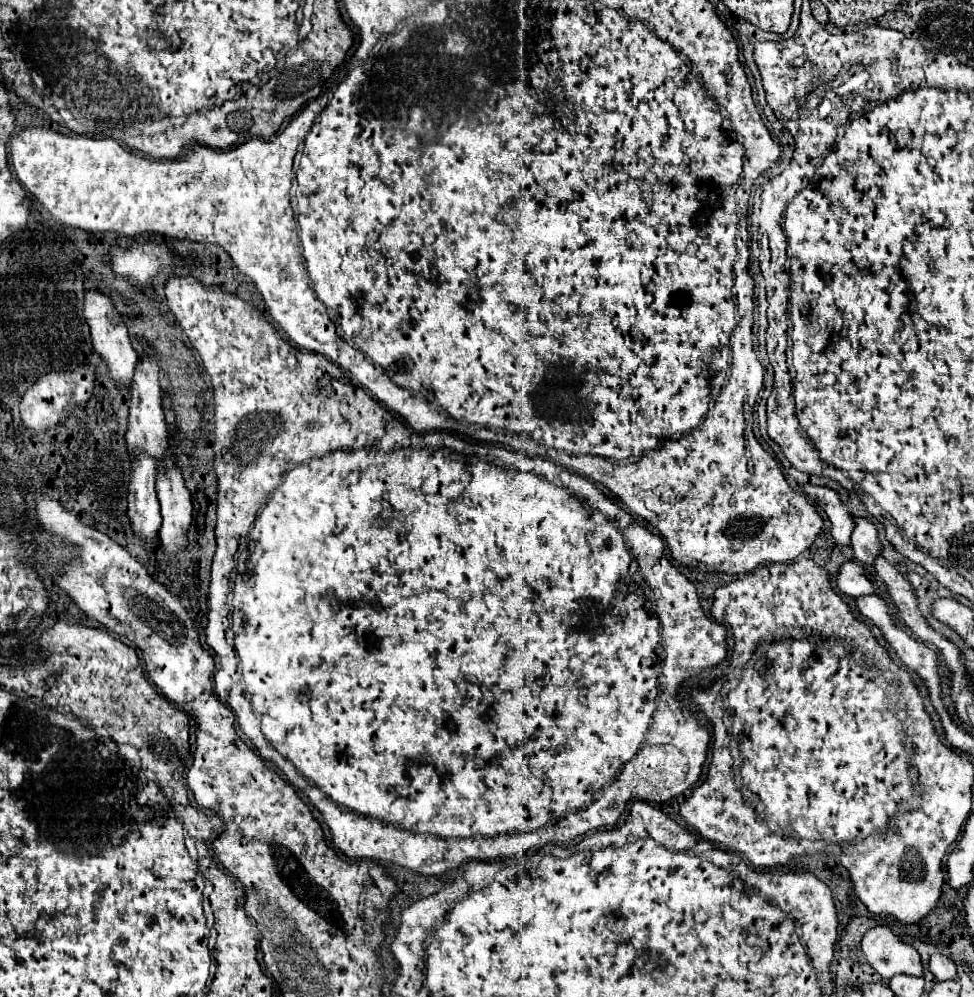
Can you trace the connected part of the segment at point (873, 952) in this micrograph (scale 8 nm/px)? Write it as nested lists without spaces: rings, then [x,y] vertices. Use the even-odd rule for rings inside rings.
[[[873,927],[873,931],[867,931],[861,947],[867,955],[867,961],[885,979],[895,975],[923,975],[919,953],[911,945],[901,943],[889,927]]]

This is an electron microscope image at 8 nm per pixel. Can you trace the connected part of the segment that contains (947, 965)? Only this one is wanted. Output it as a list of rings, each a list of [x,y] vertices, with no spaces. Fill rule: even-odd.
[[[933,955],[929,961],[929,971],[935,975],[935,981],[957,981],[955,963],[945,955]]]

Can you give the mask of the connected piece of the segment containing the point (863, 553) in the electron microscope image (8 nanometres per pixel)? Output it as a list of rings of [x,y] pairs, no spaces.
[[[855,519],[855,531],[851,535],[851,549],[859,563],[873,565],[879,555],[883,555],[883,547],[877,535],[877,529],[867,519]]]

